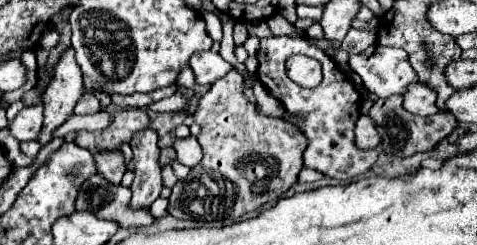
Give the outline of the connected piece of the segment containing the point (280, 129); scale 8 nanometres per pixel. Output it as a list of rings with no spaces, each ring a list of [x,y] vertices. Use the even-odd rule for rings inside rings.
[[[236,68],[212,84],[212,88],[200,98],[194,116],[200,124],[198,142],[204,158],[200,166],[190,168],[186,182],[178,180],[172,188],[168,198],[170,216],[180,220],[236,222],[286,194],[286,190],[298,180],[298,172],[304,166],[302,152],[308,144],[306,136],[282,118],[262,116],[256,106],[244,98],[244,76]],[[220,184],[224,184],[224,192],[214,192]]]

